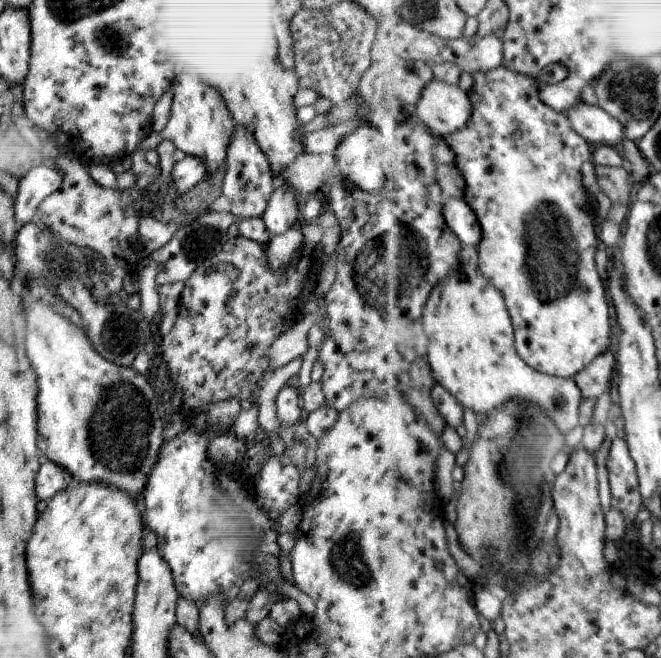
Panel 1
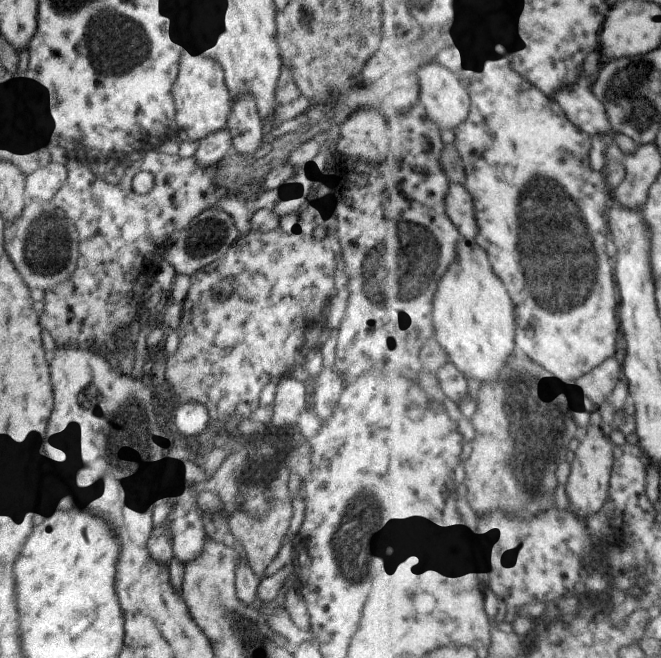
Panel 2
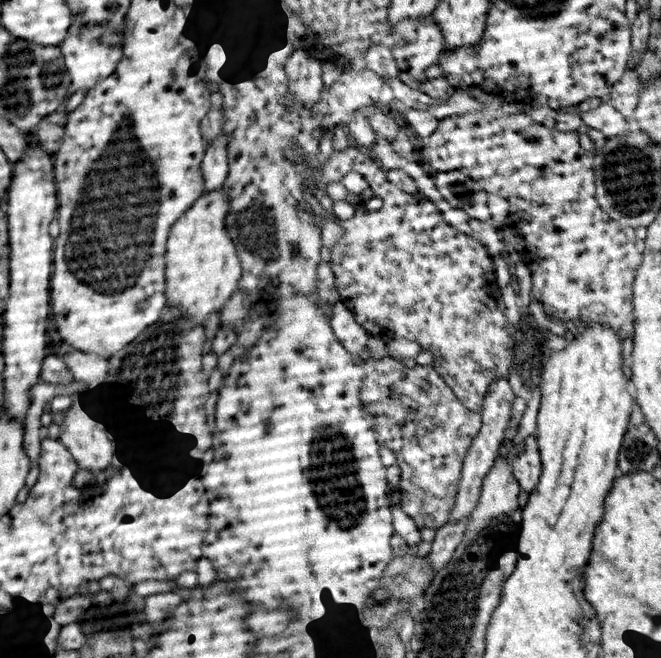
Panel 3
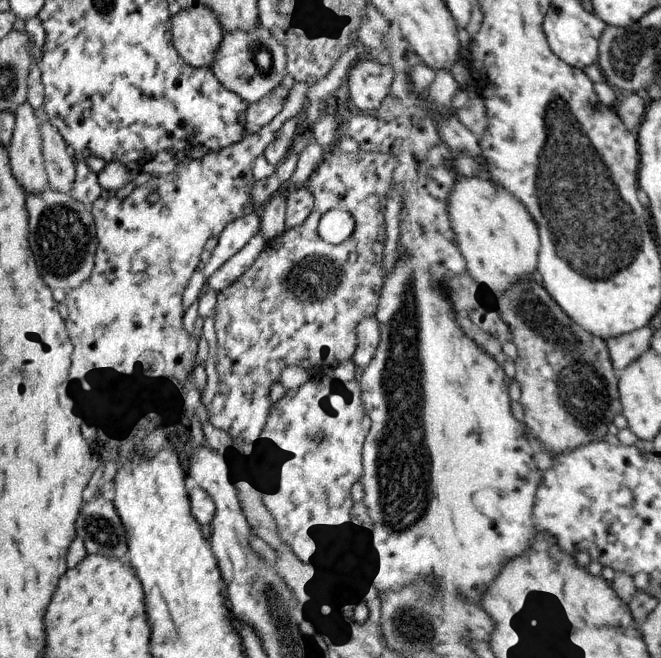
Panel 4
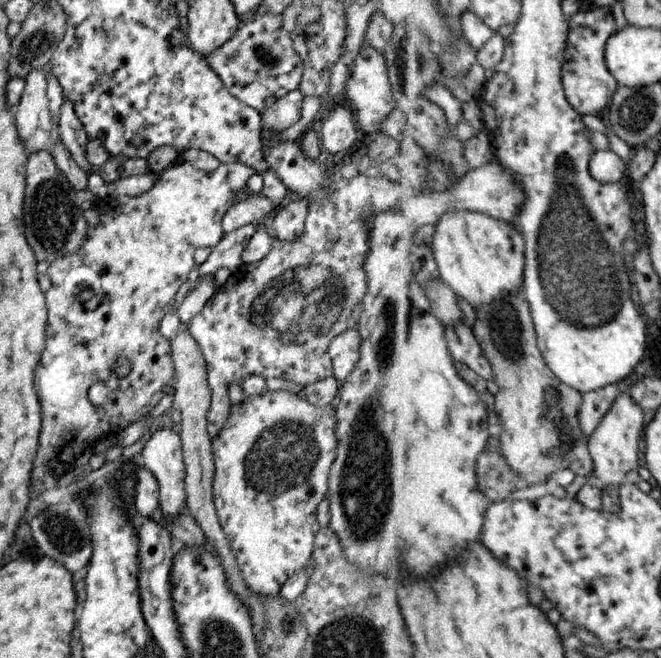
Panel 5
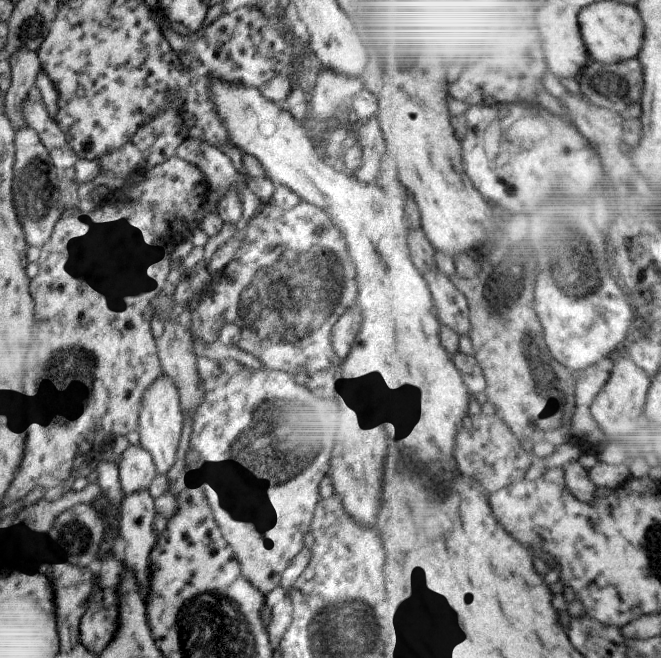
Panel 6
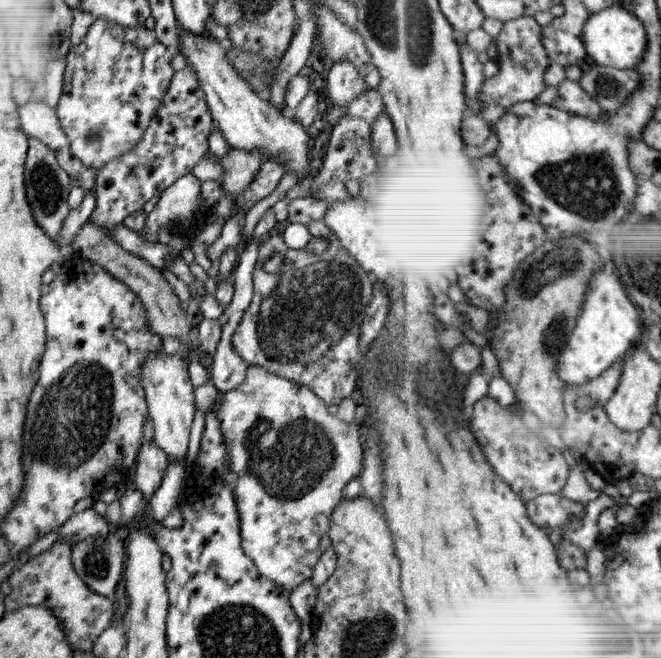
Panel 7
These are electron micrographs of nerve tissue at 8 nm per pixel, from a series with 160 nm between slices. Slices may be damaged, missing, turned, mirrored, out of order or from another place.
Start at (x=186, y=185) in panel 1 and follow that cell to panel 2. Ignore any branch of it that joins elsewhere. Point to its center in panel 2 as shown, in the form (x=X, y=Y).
(x=213, y=148)

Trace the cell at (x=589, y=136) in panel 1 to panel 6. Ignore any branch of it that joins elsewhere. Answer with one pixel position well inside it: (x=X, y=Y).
(x=567, y=54)

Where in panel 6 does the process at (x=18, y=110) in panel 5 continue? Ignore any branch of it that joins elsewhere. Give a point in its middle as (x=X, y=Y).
(x=24, y=63)

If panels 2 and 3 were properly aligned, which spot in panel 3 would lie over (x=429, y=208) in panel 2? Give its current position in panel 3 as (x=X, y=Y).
(x=241, y=179)

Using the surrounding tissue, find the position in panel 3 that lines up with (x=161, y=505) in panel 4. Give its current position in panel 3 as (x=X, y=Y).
(x=575, y=448)

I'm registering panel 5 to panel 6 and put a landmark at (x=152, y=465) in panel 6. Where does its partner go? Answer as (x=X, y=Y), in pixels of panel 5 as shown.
(x=157, y=472)

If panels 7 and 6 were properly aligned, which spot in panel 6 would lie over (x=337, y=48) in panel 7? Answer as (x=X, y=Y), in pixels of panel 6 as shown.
(x=326, y=33)

